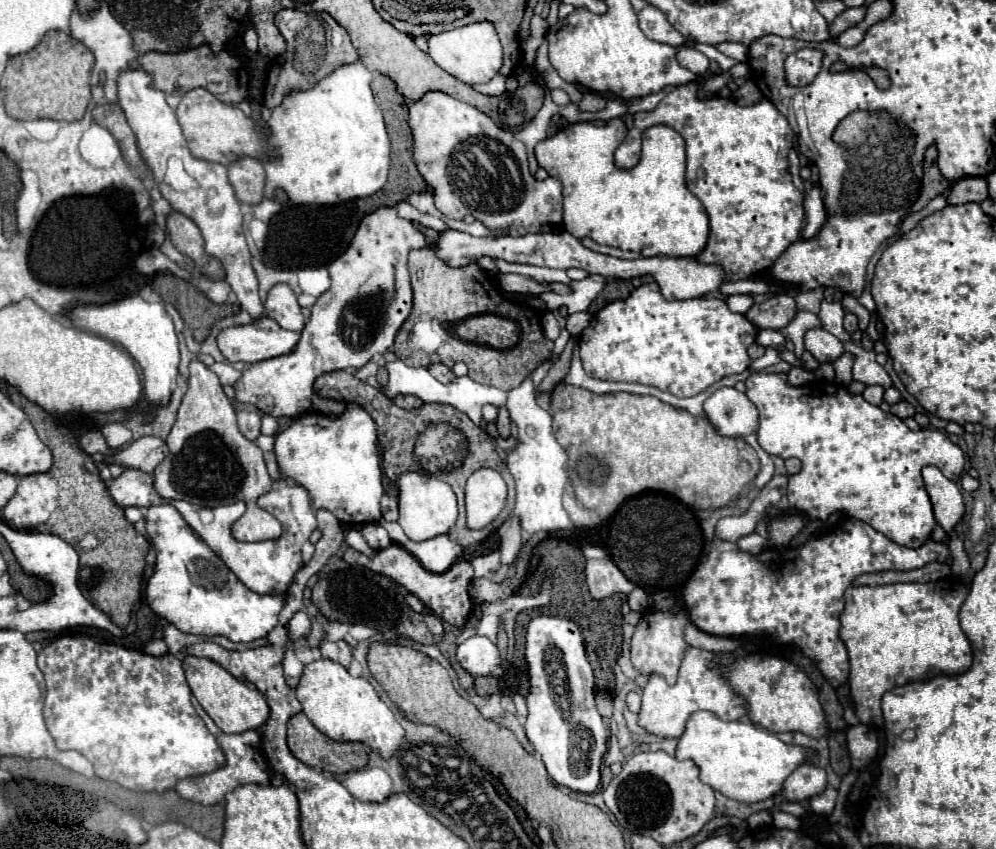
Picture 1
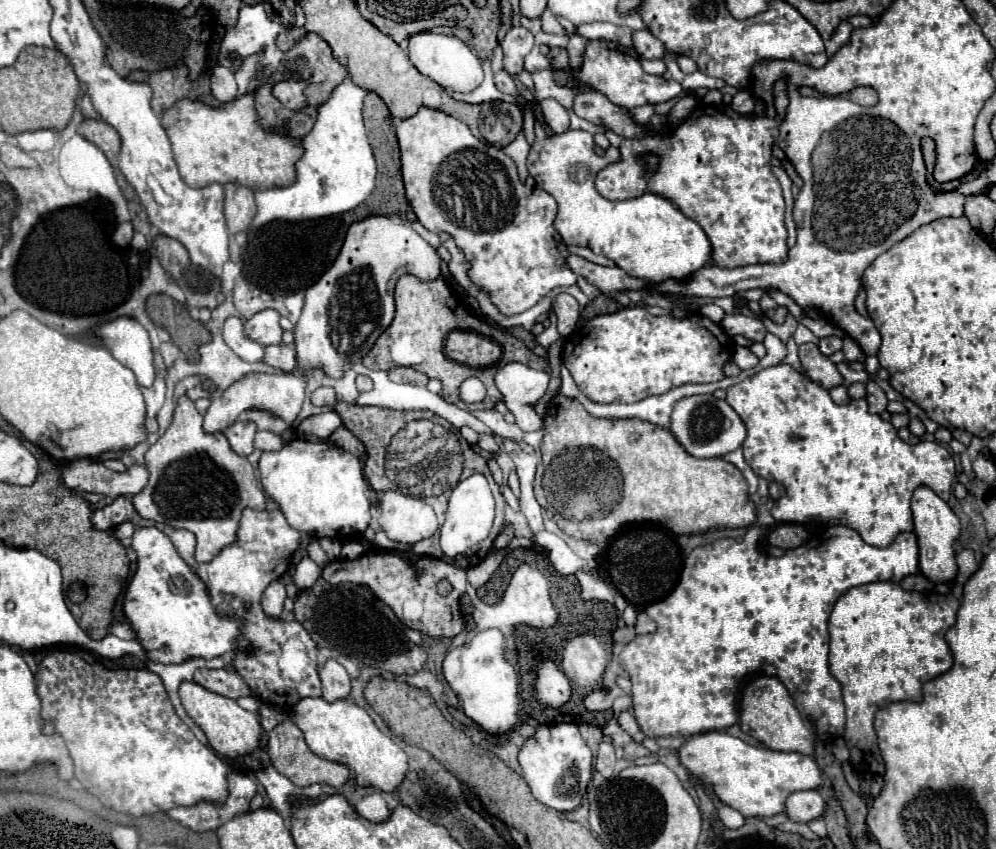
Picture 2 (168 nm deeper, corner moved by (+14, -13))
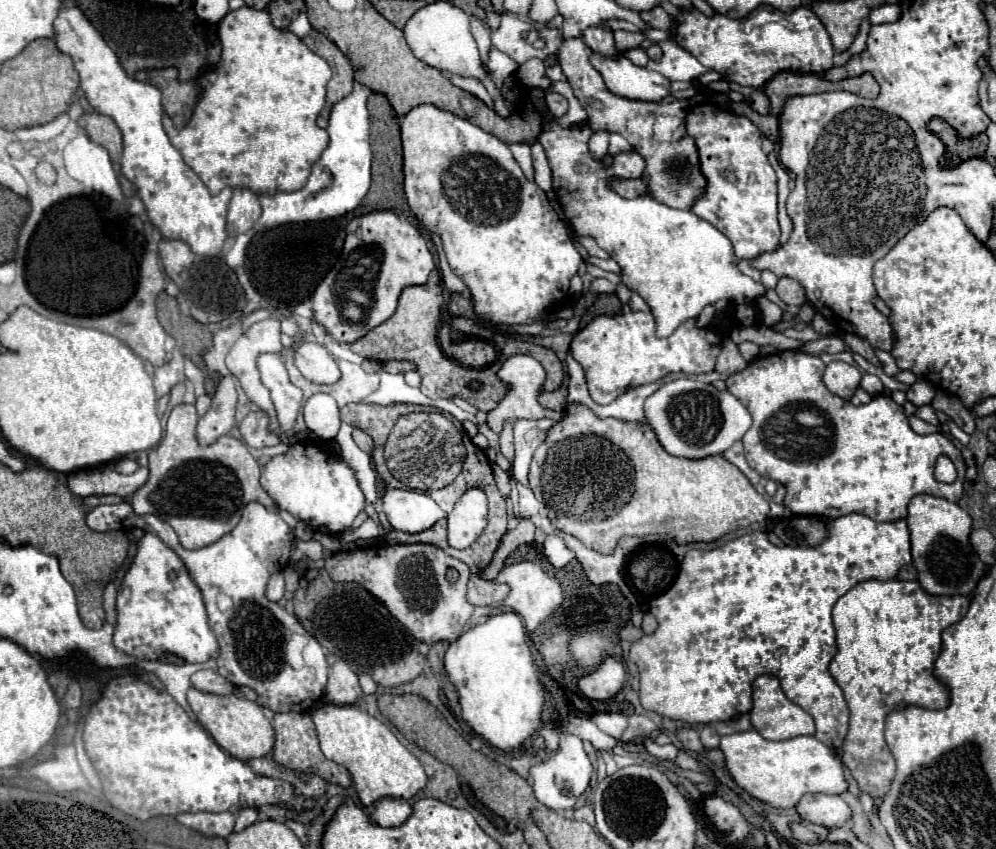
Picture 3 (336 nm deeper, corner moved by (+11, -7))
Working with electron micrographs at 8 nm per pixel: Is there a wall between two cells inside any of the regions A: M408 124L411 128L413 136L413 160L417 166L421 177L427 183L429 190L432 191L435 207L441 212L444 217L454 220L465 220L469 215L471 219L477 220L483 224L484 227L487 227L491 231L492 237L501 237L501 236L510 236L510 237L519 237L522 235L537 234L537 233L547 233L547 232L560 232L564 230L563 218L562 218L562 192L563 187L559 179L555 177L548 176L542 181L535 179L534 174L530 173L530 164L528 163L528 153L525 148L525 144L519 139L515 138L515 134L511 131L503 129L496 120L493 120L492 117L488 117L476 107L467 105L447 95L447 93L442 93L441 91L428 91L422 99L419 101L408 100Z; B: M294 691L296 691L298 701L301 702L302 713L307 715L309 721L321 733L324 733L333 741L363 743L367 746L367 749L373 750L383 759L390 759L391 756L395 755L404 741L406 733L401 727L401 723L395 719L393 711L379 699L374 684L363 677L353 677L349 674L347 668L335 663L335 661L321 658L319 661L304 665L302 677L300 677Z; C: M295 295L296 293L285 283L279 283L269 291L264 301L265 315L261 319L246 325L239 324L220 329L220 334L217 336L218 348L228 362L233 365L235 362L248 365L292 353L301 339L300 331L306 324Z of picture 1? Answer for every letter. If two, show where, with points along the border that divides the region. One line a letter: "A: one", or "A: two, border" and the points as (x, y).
A: one
B: one
C: two, border (264, 315), (272, 318), (283, 328), (299, 332)

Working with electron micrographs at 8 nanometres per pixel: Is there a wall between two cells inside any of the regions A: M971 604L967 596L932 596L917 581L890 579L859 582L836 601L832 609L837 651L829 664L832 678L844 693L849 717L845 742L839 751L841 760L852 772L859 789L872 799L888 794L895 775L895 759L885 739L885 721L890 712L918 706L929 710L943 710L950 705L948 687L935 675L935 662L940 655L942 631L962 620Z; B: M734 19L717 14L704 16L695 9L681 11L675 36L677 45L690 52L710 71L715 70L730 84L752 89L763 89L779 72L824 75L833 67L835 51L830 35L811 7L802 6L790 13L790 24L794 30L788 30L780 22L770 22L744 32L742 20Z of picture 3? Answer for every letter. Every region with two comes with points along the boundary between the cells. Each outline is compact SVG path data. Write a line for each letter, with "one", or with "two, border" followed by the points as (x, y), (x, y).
A: one
B: one

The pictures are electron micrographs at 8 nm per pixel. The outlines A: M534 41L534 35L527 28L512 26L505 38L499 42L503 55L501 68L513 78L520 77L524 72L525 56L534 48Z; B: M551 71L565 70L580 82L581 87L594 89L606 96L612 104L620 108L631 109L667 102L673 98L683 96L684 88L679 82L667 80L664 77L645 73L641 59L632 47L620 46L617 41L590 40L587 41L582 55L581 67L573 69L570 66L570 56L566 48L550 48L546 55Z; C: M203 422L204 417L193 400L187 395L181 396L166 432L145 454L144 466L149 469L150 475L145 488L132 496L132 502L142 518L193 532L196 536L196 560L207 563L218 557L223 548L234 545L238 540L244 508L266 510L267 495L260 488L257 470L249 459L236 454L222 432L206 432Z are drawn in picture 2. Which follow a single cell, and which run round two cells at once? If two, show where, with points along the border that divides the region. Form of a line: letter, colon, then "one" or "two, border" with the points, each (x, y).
A: one
B: one
C: one

